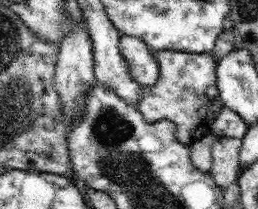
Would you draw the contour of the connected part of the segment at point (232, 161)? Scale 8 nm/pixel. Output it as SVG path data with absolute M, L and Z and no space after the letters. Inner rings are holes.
M219 137L212 146L212 167L209 174L215 182L225 188L230 185L241 171L239 151L242 140L236 137Z

